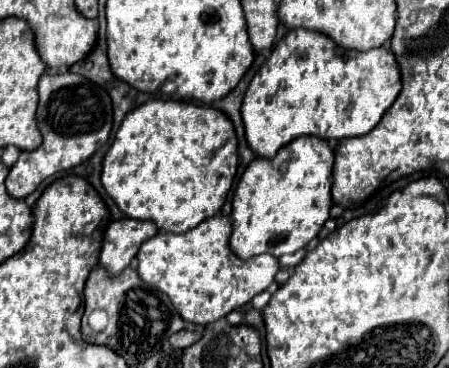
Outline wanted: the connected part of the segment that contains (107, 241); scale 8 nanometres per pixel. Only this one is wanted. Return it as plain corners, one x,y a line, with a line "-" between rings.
129,218
111,222
103,232
97,264
113,276
121,274
121,270
125,270
135,258
139,246
155,234
157,230
149,222
135,222

